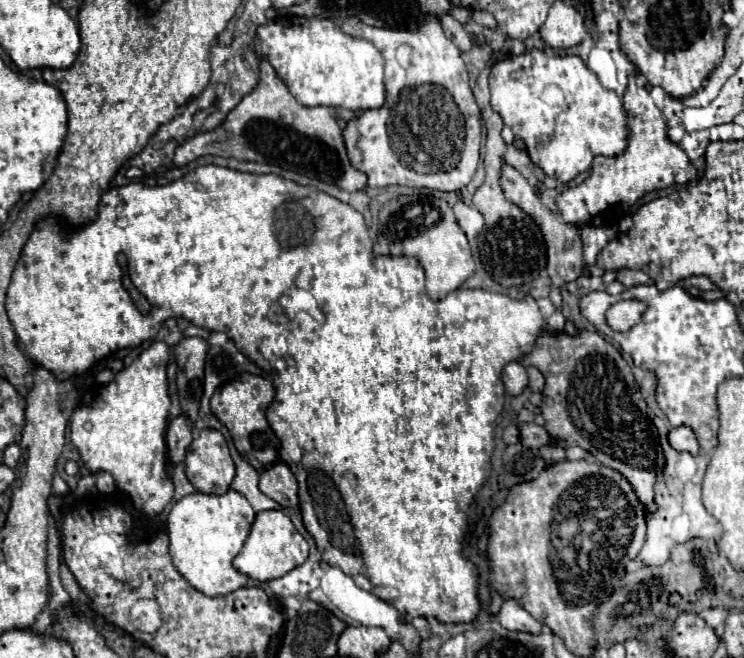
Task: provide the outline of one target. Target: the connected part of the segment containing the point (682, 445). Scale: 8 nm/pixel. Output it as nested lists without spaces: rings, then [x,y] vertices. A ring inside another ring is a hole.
[[[676,427],[668,433],[668,441],[676,451],[688,451],[692,455],[700,453],[700,445],[694,437],[694,431],[690,427]]]

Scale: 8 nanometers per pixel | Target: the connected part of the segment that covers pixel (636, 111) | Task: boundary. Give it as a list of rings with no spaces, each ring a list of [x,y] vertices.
[[[634,77],[628,79],[628,87],[624,93],[624,109],[630,127],[626,151],[612,159],[596,157],[592,163],[590,177],[574,189],[566,189],[556,197],[556,205],[566,223],[578,226],[616,224],[616,219],[620,219],[620,213],[627,212],[630,206],[646,193],[696,179],[696,167],[692,165],[684,149],[668,139],[666,119],[662,111],[654,105],[648,89],[636,85]]]

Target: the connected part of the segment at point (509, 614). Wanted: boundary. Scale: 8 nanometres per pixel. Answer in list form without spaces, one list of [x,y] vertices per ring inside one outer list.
[[[514,599],[504,601],[498,613],[498,621],[508,631],[528,631],[532,635],[540,635],[542,631],[542,625],[526,609],[522,609]]]

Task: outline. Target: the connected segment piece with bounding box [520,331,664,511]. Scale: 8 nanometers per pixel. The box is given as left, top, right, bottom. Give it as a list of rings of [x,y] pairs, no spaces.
[[[580,331],[578,337],[568,337],[566,333],[554,333],[554,335],[540,335],[536,339],[534,349],[528,355],[524,355],[520,363],[524,367],[528,365],[538,367],[546,377],[546,387],[542,395],[544,399],[550,401],[544,401],[540,409],[546,419],[544,427],[552,435],[554,443],[564,449],[578,445],[588,453],[592,453],[602,465],[622,473],[634,487],[640,503],[648,511],[654,511],[656,509],[654,481],[658,471],[664,467],[664,455],[658,445],[658,431],[646,415],[646,401],[640,395],[640,387],[636,381],[632,387],[632,371],[628,363],[622,359],[622,355],[618,353],[618,349],[598,333]]]

